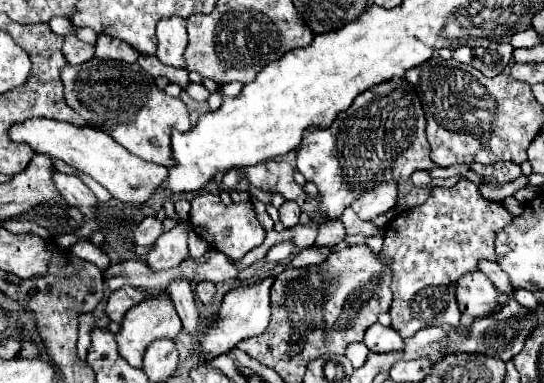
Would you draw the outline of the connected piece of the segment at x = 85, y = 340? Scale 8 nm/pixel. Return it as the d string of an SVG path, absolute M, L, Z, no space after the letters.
M83 314L83 316L79 318L77 354L79 354L79 358L81 358L83 362L85 362L85 358L87 358L87 350L89 350L89 342L91 342L89 332L91 332L91 328L93 328L93 322L95 322L95 318L93 318L91 314Z

